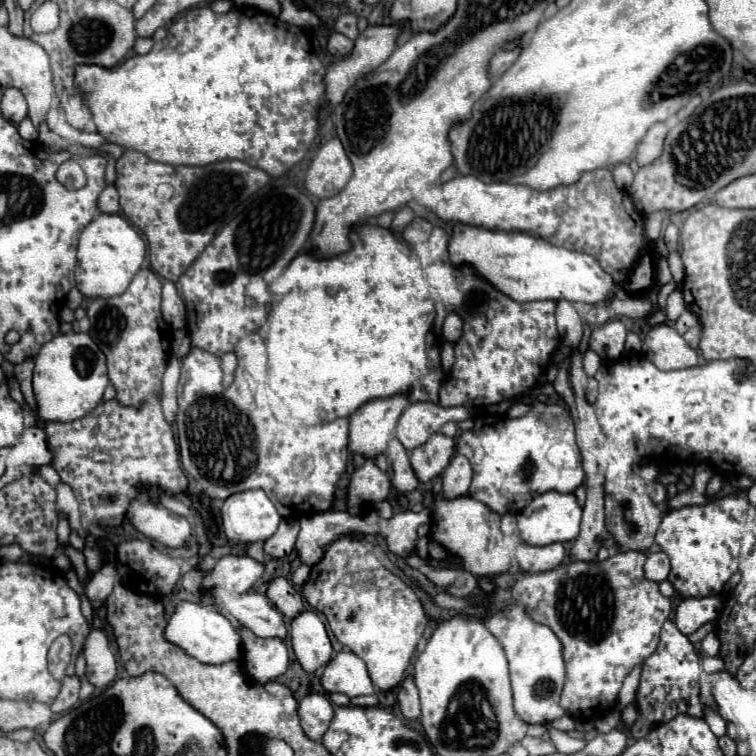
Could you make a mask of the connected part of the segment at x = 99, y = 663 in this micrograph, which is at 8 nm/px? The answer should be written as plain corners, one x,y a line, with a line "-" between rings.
91,630
87,642
85,642
85,660
87,660
87,680
97,686
105,688
115,680
117,674
117,662
113,652
109,650
109,642
101,630

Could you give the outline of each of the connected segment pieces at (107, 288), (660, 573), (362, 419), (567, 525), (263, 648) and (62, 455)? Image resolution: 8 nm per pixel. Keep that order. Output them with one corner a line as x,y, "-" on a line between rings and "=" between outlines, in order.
99,214
95,220
91,220
91,224
87,224
87,228
79,236
77,246
79,268
75,272
75,282
83,296
87,298
91,296
107,298
123,294
135,272
141,268
141,264
147,264
149,261
147,236
125,214
123,215
129,222
121,214
=
649,554
647,562
645,562
645,576
653,582
663,582
669,576
669,558
667,554
=
405,394
365,402
349,418
349,450
369,458
385,452
395,424
407,406
409,398
=
543,492
533,498
533,502
519,512
517,526
521,540
535,546
547,546
553,542
569,542
579,536
579,524
581,524
581,506
577,504
575,494
563,494
563,492
=
245,628
241,630
241,636
245,648
241,664
253,682
265,684
287,670
289,652
283,640
259,638
253,632
247,632
=
159,394
147,396
139,408
135,406
121,406
119,400
101,402
91,414
85,418
61,424
61,422
47,422
45,426
47,442
53,452
51,466
59,472
61,482
69,484
75,492
75,498
81,506
81,520
85,524
97,522
103,526
119,526
125,518
131,500
135,500
141,492
147,492
155,504
159,504
159,492
169,496
185,494
189,488
189,480
181,470
179,464
179,450
173,434
173,426
165,420
161,410

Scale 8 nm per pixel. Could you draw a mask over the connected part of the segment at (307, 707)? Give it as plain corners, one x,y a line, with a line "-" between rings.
309,694
299,702
299,716
305,734
319,742
333,720
333,704
323,694

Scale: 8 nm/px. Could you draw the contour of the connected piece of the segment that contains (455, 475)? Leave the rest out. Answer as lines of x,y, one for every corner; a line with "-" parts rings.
455,454
451,464
443,472
443,496
445,498
459,498
469,492
471,484
471,464
465,456

